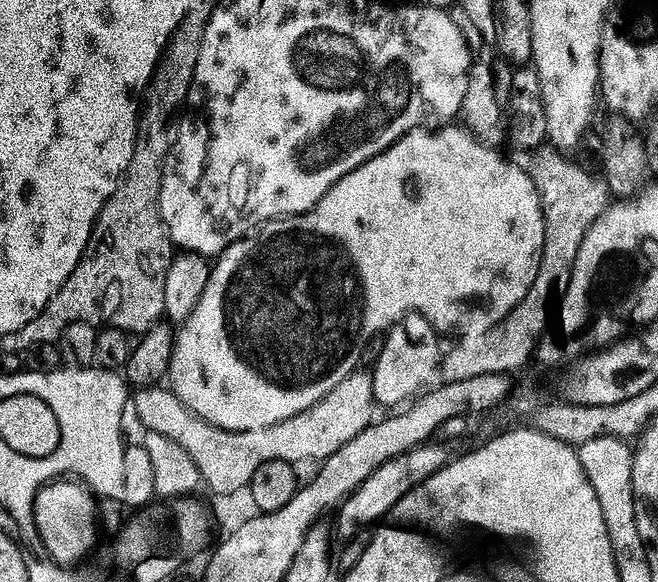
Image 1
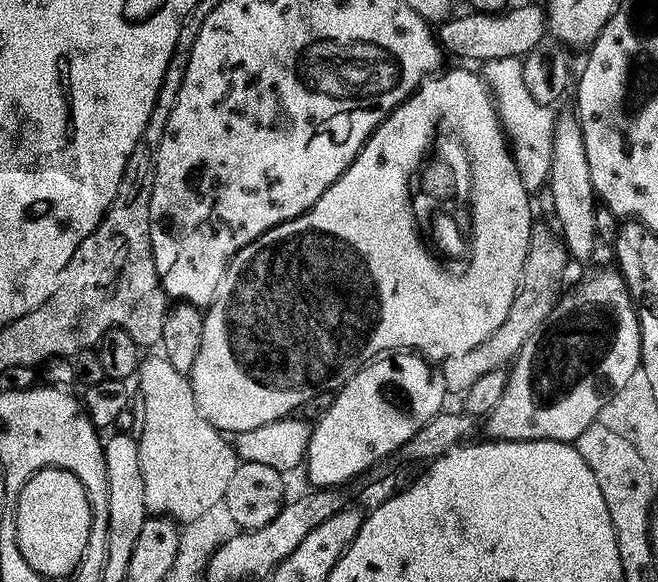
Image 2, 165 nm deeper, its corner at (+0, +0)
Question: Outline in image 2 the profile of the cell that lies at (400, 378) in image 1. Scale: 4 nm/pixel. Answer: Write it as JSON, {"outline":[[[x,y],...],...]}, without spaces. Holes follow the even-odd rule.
{"outline":[[[401,350],[369,364],[345,388],[335,393],[333,400],[336,401],[319,417],[320,425],[315,425],[309,443],[306,471],[313,489],[340,490],[359,476],[367,477],[377,464],[385,463],[389,459],[387,456],[395,457],[406,442],[414,438],[414,434],[418,434],[433,418],[445,411],[444,399],[449,399],[450,393],[443,375],[431,367],[435,368],[425,357]]]}

